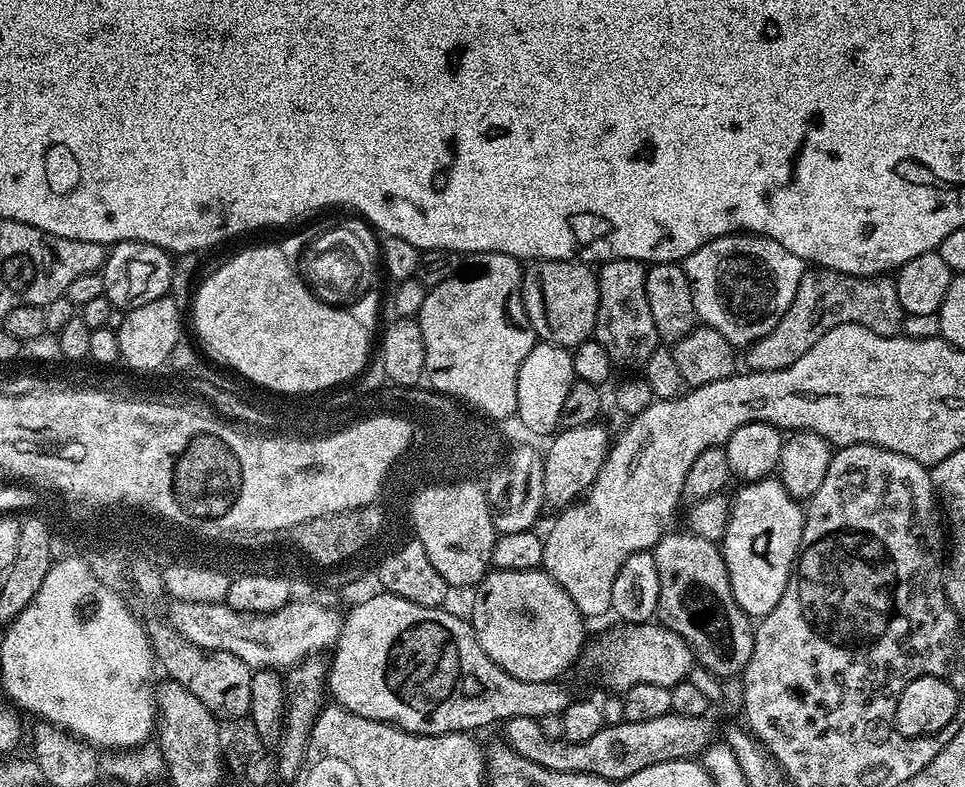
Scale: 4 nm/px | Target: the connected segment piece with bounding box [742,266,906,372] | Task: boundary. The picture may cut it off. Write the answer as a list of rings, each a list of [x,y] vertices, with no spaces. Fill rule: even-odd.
[[[812,266],[798,282],[794,302],[790,302],[786,314],[782,314],[778,326],[774,326],[770,334],[747,345],[745,352],[748,353],[745,356],[743,353],[742,360],[754,372],[782,370],[798,362],[798,358],[802,358],[802,354],[818,342],[818,338],[838,326],[860,324],[874,330],[874,334],[898,336],[904,327],[905,315],[902,302],[898,302],[895,279],[891,275],[851,276],[838,270]]]

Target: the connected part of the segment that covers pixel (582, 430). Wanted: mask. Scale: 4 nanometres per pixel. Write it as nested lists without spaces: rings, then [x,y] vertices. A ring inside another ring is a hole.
[[[597,422],[577,428],[565,428],[551,437],[552,445],[548,452],[546,448],[543,453],[545,509],[563,510],[577,498],[583,497],[591,488],[602,470],[610,447],[610,436],[608,440],[608,432],[602,425],[603,423]]]

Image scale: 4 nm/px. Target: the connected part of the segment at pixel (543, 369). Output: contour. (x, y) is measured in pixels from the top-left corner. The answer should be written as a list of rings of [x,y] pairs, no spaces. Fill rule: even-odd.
[[[537,342],[526,354],[526,362],[522,362],[522,370],[518,370],[518,402],[516,416],[526,427],[538,435],[547,437],[557,431],[562,406],[566,403],[566,394],[570,390],[576,371],[572,365],[572,353],[561,348],[559,344]]]

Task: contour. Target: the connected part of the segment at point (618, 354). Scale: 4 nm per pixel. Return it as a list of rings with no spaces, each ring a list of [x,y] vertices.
[[[606,260],[599,265],[598,279],[600,285],[598,286],[598,314],[596,315],[596,330],[594,333],[594,339],[598,341],[606,350],[606,354],[610,354],[613,365],[617,369],[620,368],[636,368],[636,370],[643,369],[644,363],[650,358],[650,354],[654,354],[654,350],[661,347],[662,341],[658,330],[654,326],[654,317],[650,315],[650,301],[646,298],[646,268],[639,260]]]

